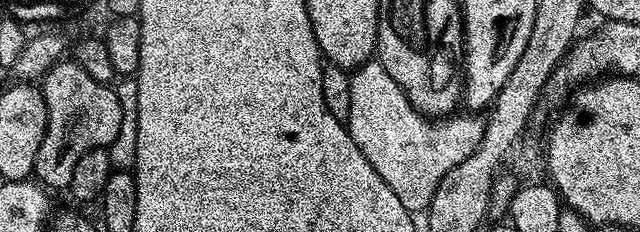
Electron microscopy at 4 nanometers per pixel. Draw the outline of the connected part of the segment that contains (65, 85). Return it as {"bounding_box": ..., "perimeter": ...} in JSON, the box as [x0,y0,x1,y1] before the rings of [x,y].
{"bounding_box":[34,58,122,190],"perimeter":[[[72,58],[61,59],[44,75],[42,91],[46,102],[46,134],[42,146],[38,146],[34,176],[45,189],[64,190],[70,182],[70,174],[74,174],[78,158],[82,158],[86,150],[108,148],[114,142],[122,127],[122,106],[115,87],[90,78]]]}

